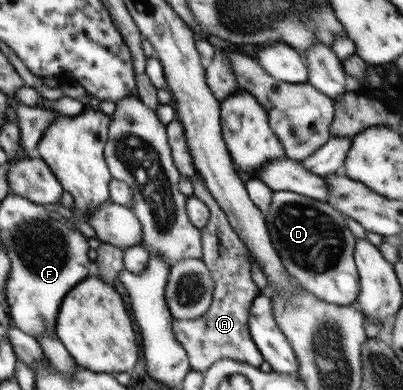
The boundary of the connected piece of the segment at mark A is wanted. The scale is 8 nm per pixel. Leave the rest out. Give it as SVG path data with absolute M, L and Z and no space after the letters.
M176 117L167 125L167 138L175 166L182 176L192 180L193 196L200 199L211 214L208 225L201 230L201 259L215 283L212 303L204 315L196 319L173 319L174 339L186 350L191 369L196 371L204 373L212 363L224 358L235 359L259 368L265 359L251 339L248 320L252 302L262 291L252 280L248 249L232 230L224 211L212 198L202 179L197 178L198 172L187 146L183 125Z

